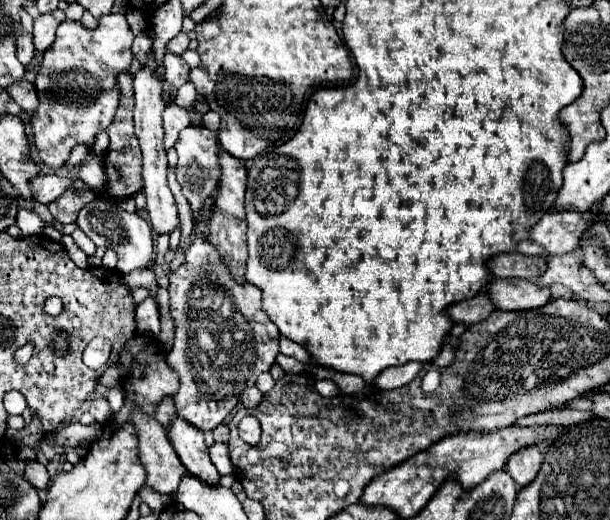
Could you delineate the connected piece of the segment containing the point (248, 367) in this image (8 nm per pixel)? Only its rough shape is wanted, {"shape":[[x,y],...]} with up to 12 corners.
{"shape":[[200,237],[168,273],[176,413],[212,431],[280,353]]}

